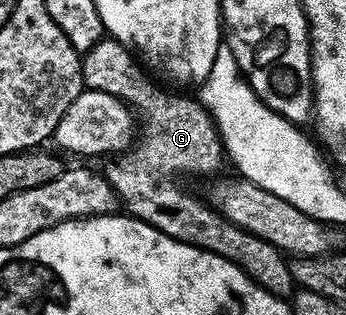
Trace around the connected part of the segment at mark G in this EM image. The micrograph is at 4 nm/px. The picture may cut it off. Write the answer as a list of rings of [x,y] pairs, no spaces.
[[[104,38],[100,42],[96,42],[96,46],[92,46],[84,53],[82,56],[82,82],[87,89],[95,88],[129,102],[140,117],[140,139],[129,150],[115,155],[109,161],[111,164],[104,169],[106,180],[118,193],[121,207],[134,219],[144,220],[156,230],[160,230],[180,242],[228,258],[228,262],[240,266],[240,270],[244,270],[244,274],[248,274],[248,278],[252,278],[273,296],[289,297],[295,291],[296,285],[290,273],[290,260],[283,252],[276,246],[264,242],[264,238],[256,238],[256,234],[236,226],[230,220],[225,220],[217,210],[210,207],[205,199],[197,200],[192,193],[185,192],[174,181],[173,172],[215,171],[214,173],[217,173],[219,171],[217,168],[221,166],[222,160],[224,164],[222,135],[219,134],[218,127],[214,125],[214,119],[210,116],[210,111],[203,106],[201,99],[194,97],[193,100],[190,97],[193,95],[179,94],[177,91],[174,91],[175,93],[165,92],[164,89],[157,88],[153,84],[155,81],[148,75],[147,69],[136,59],[135,53],[113,38]]]

